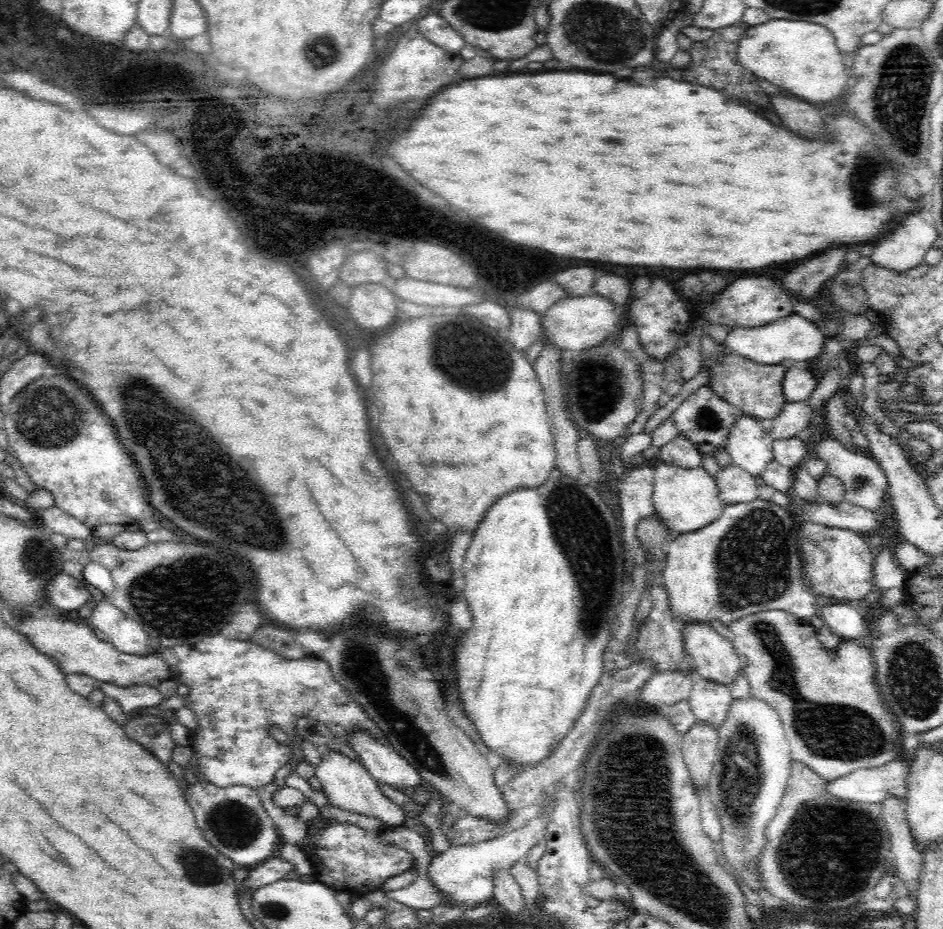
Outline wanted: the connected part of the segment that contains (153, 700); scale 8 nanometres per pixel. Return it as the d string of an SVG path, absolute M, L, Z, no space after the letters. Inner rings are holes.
M97 681L95 686L106 697L116 699L129 715L132 715L138 709L149 709L150 707L158 706L163 700L162 692L158 690L158 687L150 686L147 683L124 687L108 681Z

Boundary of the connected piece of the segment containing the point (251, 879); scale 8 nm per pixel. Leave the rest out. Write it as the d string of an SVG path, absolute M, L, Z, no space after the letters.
M270 857L258 868L250 871L244 882L237 885L237 896L242 900L242 894L246 890L255 891L257 888L284 880L287 874L294 873L295 867L281 857Z

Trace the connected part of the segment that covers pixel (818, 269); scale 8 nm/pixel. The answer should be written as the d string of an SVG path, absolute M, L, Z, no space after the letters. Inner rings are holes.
M830 248L818 258L808 260L804 266L792 270L786 278L782 278L782 286L792 297L809 299L844 268L846 248Z

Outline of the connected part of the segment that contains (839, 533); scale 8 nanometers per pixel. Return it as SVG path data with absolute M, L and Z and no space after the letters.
M802 522L800 532L801 561L803 572L810 590L818 596L832 596L832 598L848 598L858 600L870 594L873 582L873 564L876 552L867 537L854 530L839 529L826 525Z

